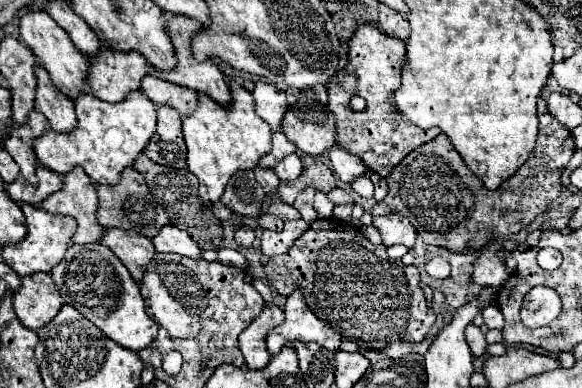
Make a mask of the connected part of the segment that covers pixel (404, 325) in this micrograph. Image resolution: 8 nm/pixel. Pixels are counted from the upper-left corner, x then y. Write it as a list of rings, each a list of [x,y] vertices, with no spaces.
[[[336,217],[320,219],[312,223],[284,255],[272,257],[264,265],[264,271],[266,271],[268,283],[276,289],[278,295],[288,297],[294,289],[300,289],[306,305],[318,319],[326,321],[334,331],[338,331],[342,339],[356,341],[364,349],[372,347],[372,343],[378,343],[378,341],[418,343],[428,335],[430,327],[436,321],[434,311],[424,299],[418,269],[414,265],[402,265],[398,259],[390,259],[386,255],[386,247],[372,245],[362,235],[360,229]]]

